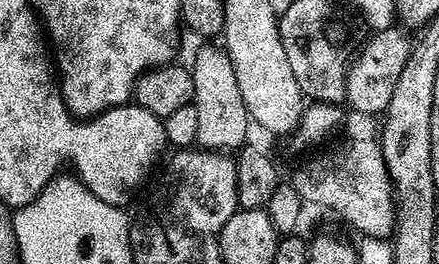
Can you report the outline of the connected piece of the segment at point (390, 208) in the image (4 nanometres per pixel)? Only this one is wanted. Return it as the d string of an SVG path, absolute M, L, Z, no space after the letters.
M357 139L350 147L337 147L309 159L291 176L295 193L320 209L330 207L362 236L389 239L395 231L395 196L385 168L380 142Z

